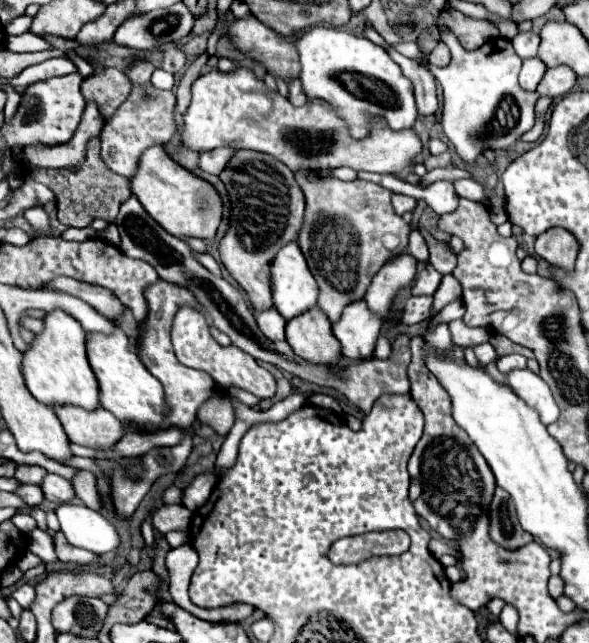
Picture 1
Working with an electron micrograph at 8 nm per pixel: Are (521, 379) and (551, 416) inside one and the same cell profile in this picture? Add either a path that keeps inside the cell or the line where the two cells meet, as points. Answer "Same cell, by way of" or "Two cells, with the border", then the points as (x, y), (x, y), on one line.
Same cell, by way of (539, 398)

